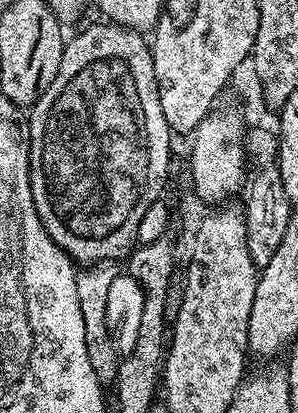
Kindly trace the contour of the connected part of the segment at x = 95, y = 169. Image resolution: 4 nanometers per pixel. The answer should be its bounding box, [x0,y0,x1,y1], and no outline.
[29,22,172,266]

